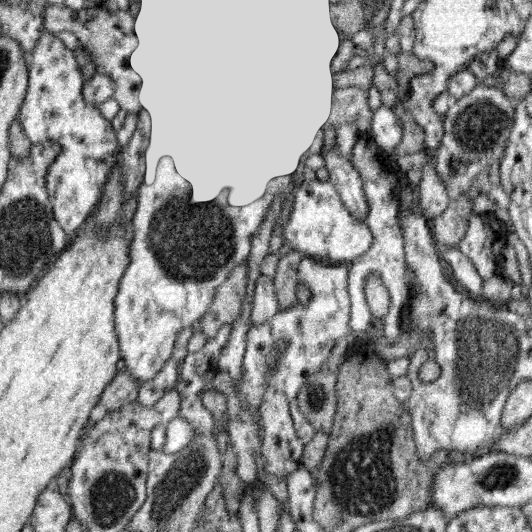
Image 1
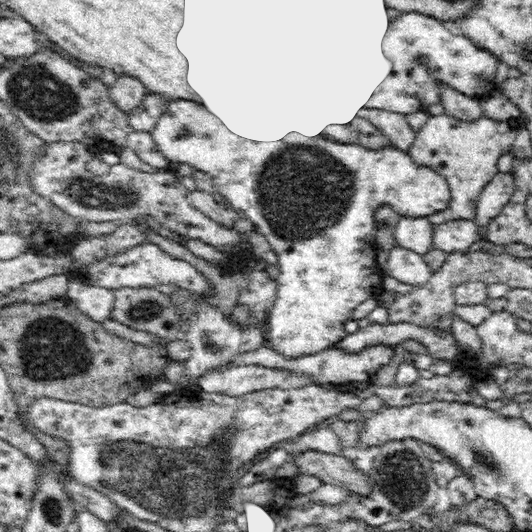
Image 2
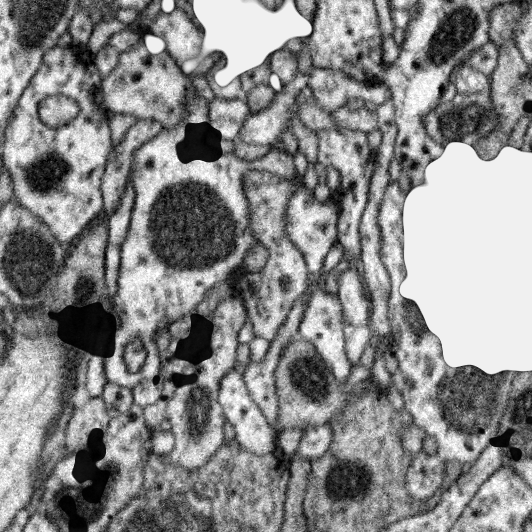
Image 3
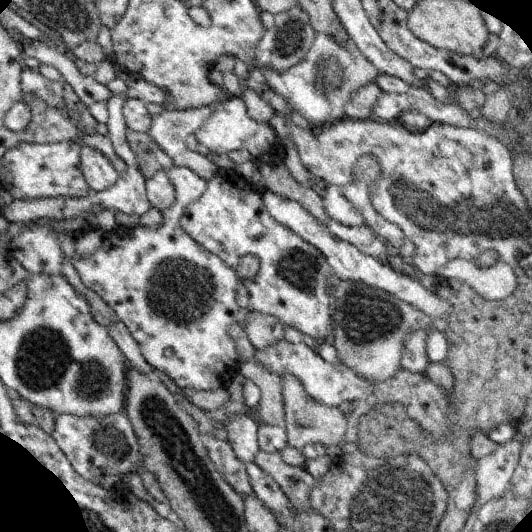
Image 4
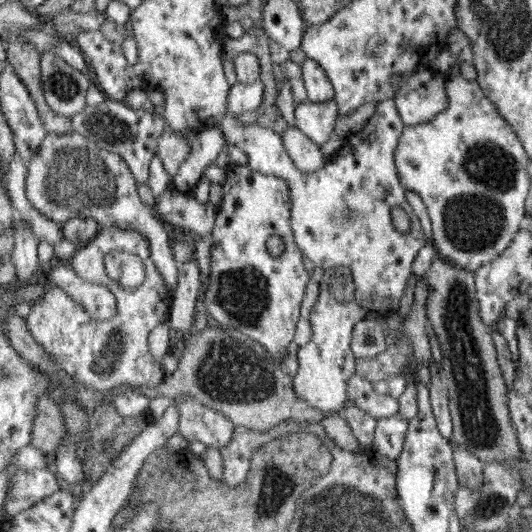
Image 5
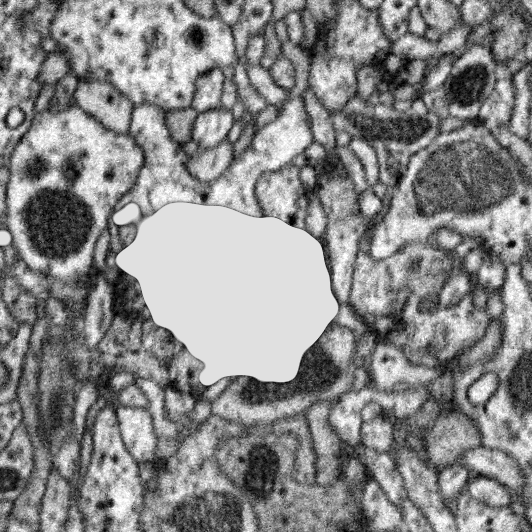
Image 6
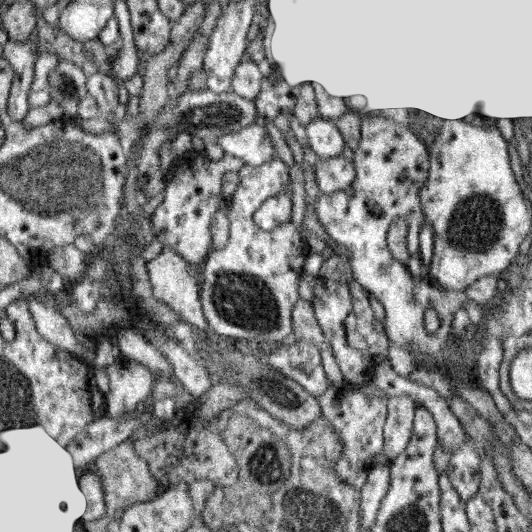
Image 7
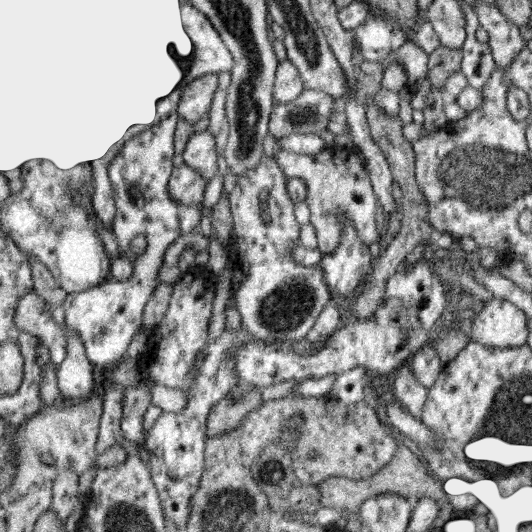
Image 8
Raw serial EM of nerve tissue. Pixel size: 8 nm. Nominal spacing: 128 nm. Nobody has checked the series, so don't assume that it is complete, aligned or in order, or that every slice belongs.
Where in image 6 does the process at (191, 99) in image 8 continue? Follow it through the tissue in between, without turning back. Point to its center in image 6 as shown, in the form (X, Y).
(208, 91)

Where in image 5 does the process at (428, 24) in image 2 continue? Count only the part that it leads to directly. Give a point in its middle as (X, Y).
(467, 166)

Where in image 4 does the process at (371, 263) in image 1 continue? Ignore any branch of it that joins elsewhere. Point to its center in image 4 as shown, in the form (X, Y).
(230, 128)

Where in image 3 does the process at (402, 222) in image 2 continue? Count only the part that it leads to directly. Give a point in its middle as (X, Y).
(227, 118)

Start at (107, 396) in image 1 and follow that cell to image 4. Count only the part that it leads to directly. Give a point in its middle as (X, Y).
(263, 523)

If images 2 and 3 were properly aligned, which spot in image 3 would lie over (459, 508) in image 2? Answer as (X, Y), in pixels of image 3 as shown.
(502, 66)

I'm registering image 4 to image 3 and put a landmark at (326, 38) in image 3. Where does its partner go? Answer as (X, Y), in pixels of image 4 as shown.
(144, 64)

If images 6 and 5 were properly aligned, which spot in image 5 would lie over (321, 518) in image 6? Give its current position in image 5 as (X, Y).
(210, 518)

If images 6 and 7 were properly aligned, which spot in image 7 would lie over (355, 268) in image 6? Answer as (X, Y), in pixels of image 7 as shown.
(176, 268)

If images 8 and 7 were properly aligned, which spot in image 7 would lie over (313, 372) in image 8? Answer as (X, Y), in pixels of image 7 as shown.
(218, 372)

